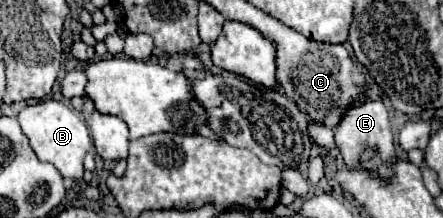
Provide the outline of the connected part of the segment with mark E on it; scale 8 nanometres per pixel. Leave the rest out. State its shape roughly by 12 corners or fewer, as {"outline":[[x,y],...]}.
{"outline":[[358,97],[334,129],[348,167],[368,145],[394,161],[394,139],[382,101]]}

